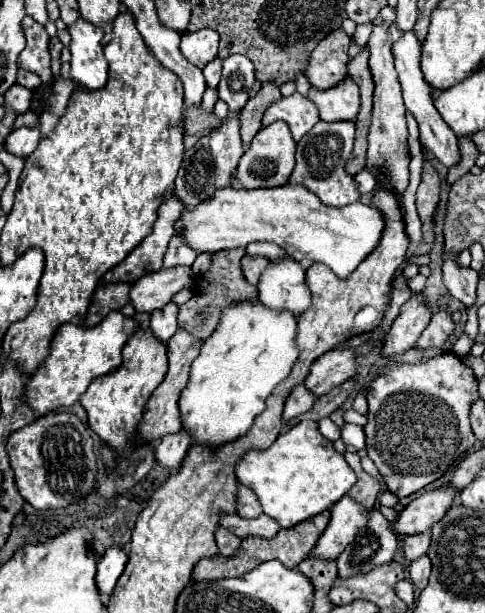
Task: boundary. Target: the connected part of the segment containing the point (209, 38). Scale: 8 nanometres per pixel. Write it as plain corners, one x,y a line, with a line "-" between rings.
200,29
194,33
184,33
180,51
184,53
188,61
192,61
194,65
202,69
208,61
216,57
218,41
220,41
220,35
214,29

